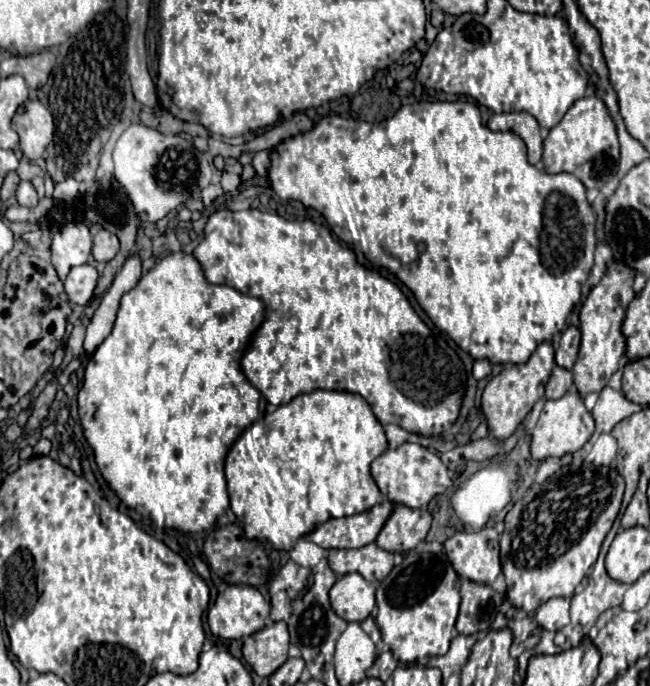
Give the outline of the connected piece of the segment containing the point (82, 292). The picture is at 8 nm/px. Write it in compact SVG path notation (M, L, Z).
M84 263L78 267L72 267L66 281L64 281L64 289L68 293L68 301L76 303L76 305L88 305L94 297L94 289L98 283L98 271Z

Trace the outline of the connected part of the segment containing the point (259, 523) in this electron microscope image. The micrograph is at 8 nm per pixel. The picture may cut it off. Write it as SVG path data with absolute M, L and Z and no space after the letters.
M316 389L312 393L302 393L298 397L294 397L290 403L280 405L274 413L262 417L260 421L260 429L256 423L252 423L242 435L240 439L232 445L228 457L226 457L226 481L228 481L228 495L230 495L230 507L236 513L236 517L240 521L244 521L244 531L250 539L264 539L268 541L274 549L292 549L294 541L300 539L302 535L310 533L316 525L328 521L330 517L346 517L346 515L356 515L362 511L368 511L370 507L382 503L382 493L378 491L378 485L374 483L372 475L370 475L370 463L382 455L388 449L388 439L384 435L384 427L380 425L380 421L374 417L370 405L356 393L348 393L348 391L326 391L326 389Z

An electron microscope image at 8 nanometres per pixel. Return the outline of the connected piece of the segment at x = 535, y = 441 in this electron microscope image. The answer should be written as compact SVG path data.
M570 389L562 399L544 403L540 419L532 433L532 441L530 441L532 459L544 461L548 457L562 457L566 453L574 453L590 439L592 433L594 433L594 419L586 411L582 397L574 389Z

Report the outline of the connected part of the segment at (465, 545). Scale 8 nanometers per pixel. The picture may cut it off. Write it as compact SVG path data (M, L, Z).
M492 527L474 533L454 533L444 543L444 549L460 579L492 585L502 571L498 533Z

